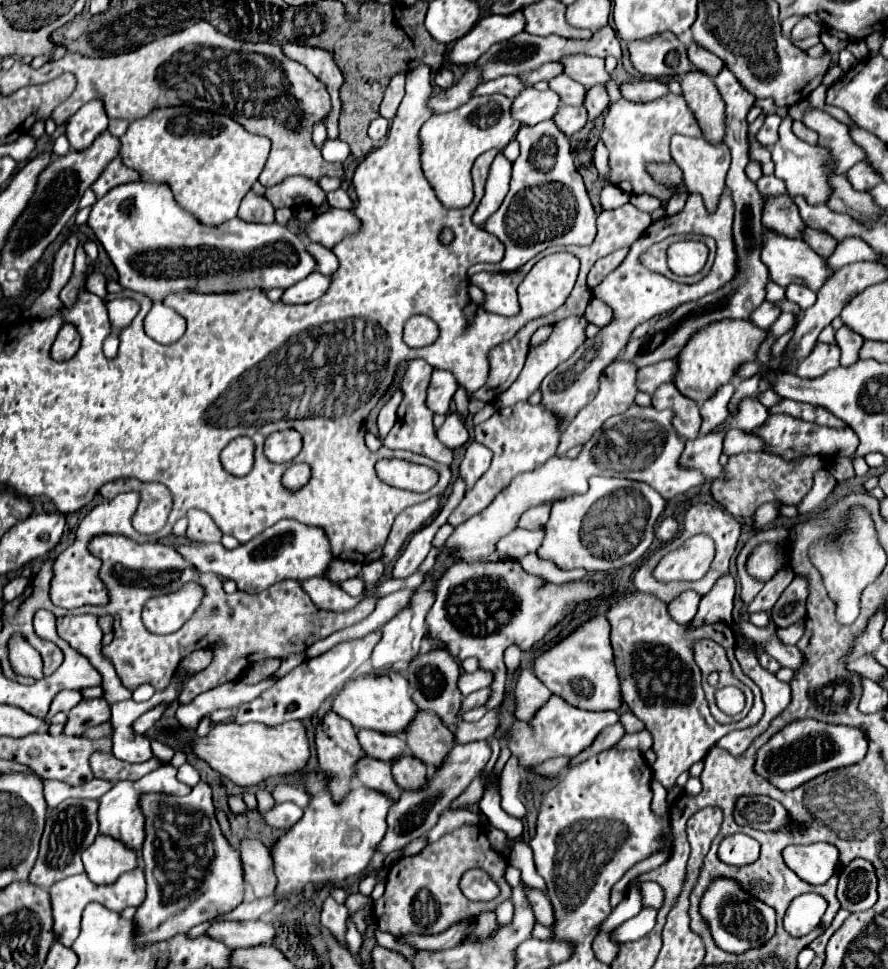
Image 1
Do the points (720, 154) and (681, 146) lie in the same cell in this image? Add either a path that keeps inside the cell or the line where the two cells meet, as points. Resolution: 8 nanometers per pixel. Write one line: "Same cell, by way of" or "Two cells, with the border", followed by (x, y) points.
Same cell, by way of (700, 147)

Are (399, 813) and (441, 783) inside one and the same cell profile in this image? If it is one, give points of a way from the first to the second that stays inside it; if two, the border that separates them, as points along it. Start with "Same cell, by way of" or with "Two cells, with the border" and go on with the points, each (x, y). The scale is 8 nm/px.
Same cell, by way of (412, 801)

